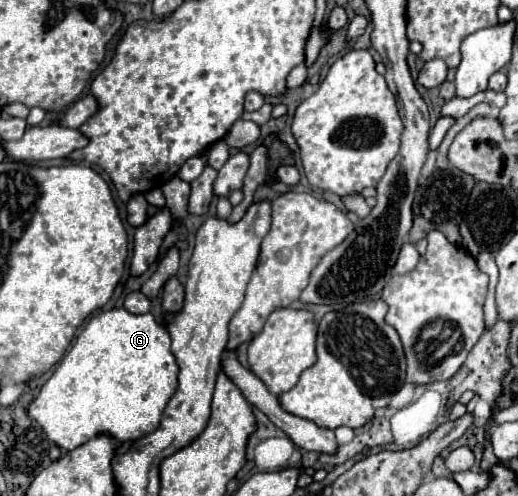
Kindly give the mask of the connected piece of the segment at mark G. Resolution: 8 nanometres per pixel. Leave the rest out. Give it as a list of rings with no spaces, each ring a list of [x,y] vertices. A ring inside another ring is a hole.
[[[112,308],[94,316],[76,338],[74,346],[58,362],[54,374],[42,386],[40,394],[28,406],[28,414],[46,432],[48,440],[62,450],[74,450],[92,436],[110,434],[120,442],[138,440],[160,424],[162,412],[176,392],[178,366],[170,352],[170,336],[162,324],[148,314],[132,314],[124,308]]]

